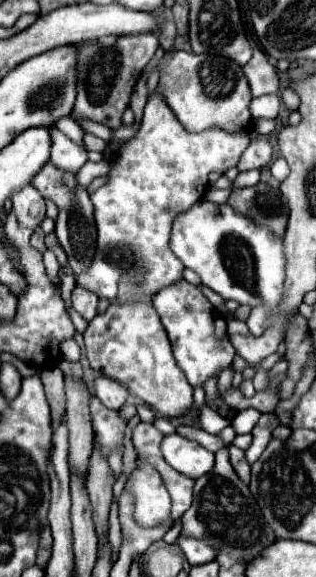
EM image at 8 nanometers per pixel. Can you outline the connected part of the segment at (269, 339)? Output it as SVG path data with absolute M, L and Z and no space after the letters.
M232 321L228 323L228 337L236 349L236 353L240 357L244 357L250 365L256 365L258 361L262 361L264 357L272 355L282 339L282 331L280 327L274 329L266 329L260 337L250 335L248 327L244 321Z

